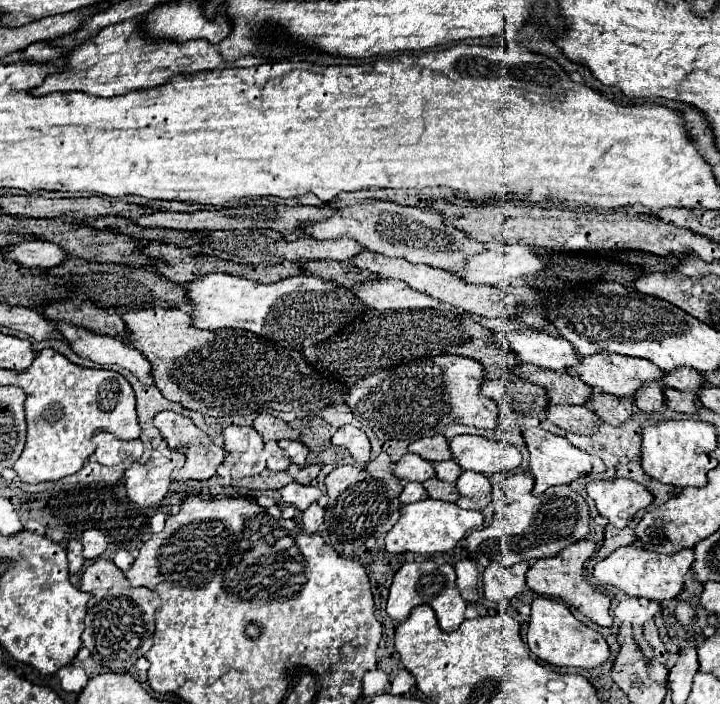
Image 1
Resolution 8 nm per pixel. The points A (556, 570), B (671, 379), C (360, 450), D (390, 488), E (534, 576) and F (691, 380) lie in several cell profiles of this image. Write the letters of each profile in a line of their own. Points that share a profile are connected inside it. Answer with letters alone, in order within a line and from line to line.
A E
B F
C
D

